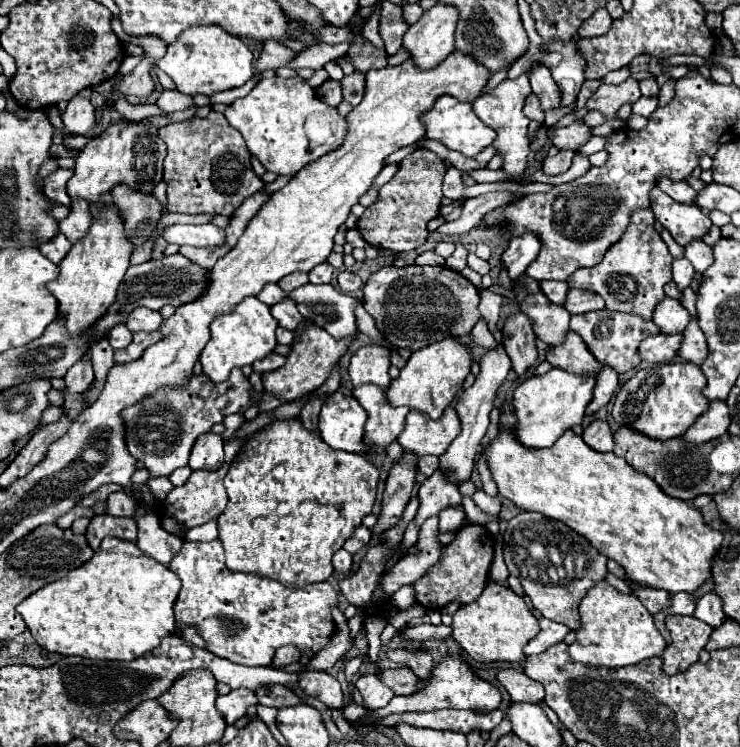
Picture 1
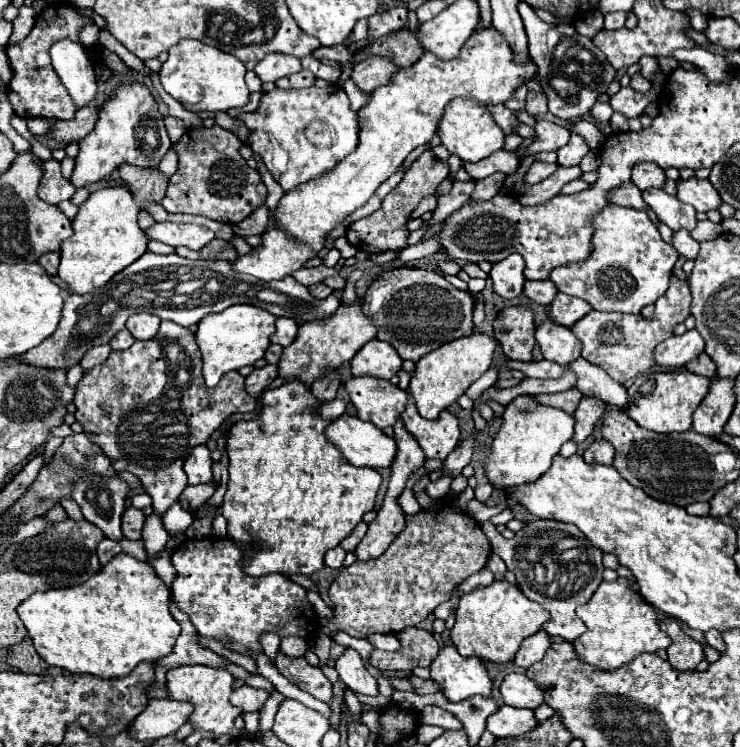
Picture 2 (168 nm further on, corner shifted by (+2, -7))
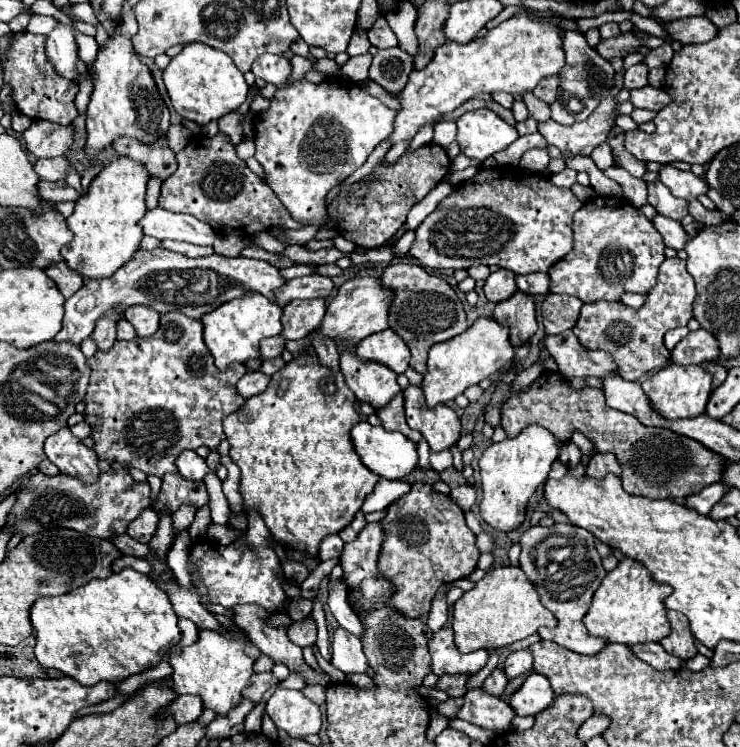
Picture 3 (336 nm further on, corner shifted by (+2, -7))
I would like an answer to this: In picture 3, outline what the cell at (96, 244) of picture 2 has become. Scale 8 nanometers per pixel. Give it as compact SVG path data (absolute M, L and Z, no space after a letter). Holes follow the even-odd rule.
M121 156L97 174L87 194L75 202L75 212L67 218L67 226L73 230L75 238L61 250L61 256L65 258L71 272L77 272L83 278L101 280L109 278L117 268L131 260L143 240L143 228L139 226L139 220L147 212L147 180L149 174L145 172L143 164Z

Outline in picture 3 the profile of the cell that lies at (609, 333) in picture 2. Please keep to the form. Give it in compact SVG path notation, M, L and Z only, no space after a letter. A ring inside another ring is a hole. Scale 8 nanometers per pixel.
M667 258L657 276L657 286L647 294L643 308L633 310L621 302L585 304L583 312L573 328L575 336L589 350L607 352L617 364L617 374L623 380L639 380L651 370L659 370L669 364L669 352L663 342L663 336L671 328L687 326L693 318L693 300L695 300L695 282L685 268L685 260Z

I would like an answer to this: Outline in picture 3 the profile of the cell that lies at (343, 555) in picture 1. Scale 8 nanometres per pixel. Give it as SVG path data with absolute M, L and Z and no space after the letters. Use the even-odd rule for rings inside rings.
M331 534L323 540L323 544L319 548L319 560L327 562L333 558L341 558L341 552L343 552L343 540L337 534Z

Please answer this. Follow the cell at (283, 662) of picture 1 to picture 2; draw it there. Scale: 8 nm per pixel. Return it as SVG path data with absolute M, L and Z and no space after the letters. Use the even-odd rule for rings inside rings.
M287 636L281 640L281 650L291 658L299 658L307 652L307 642L299 640L299 636Z

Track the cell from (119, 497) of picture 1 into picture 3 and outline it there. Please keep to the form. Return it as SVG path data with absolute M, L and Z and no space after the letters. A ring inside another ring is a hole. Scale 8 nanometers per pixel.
M147 508L139 514L139 518L133 520L133 524L129 524L127 534L143 544L147 544L147 540L151 540L151 532L155 532L155 524L159 522L159 516L155 514L153 508Z

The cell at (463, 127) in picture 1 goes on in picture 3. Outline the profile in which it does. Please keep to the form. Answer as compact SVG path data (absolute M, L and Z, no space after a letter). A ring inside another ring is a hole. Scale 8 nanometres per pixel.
M487 108L465 112L457 120L455 140L461 152L479 162L505 150L517 138L519 136L517 136L515 126L509 126L495 112Z

